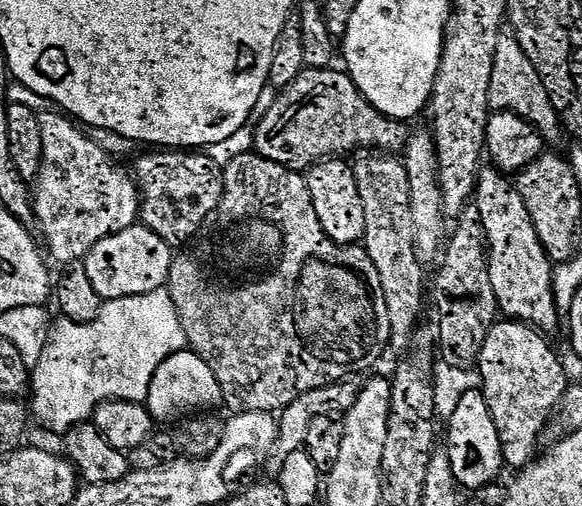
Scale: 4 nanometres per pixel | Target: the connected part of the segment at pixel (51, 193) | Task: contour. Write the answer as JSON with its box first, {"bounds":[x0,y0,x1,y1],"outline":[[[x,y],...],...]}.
{"bounds":[34,111,142,266],"outline":[[[60,111],[39,114],[42,127],[42,167],[34,182],[34,204],[38,229],[48,240],[47,252],[66,266],[72,261],[83,261],[102,239],[118,231],[126,231],[137,224],[140,215],[142,194],[134,180],[120,165],[112,162],[112,157],[73,118]]]}

